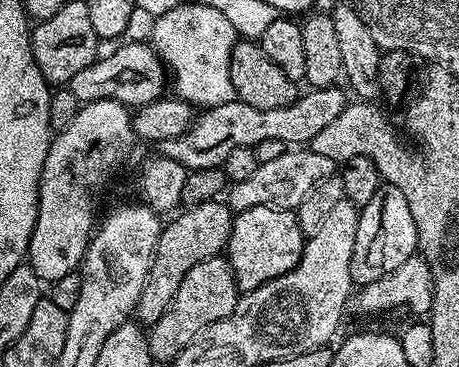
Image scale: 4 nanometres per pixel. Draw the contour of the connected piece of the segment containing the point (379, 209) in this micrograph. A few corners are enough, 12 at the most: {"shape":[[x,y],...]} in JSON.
{"shape":[[383,182],[358,212],[351,284],[380,281],[417,249],[416,221]]}

